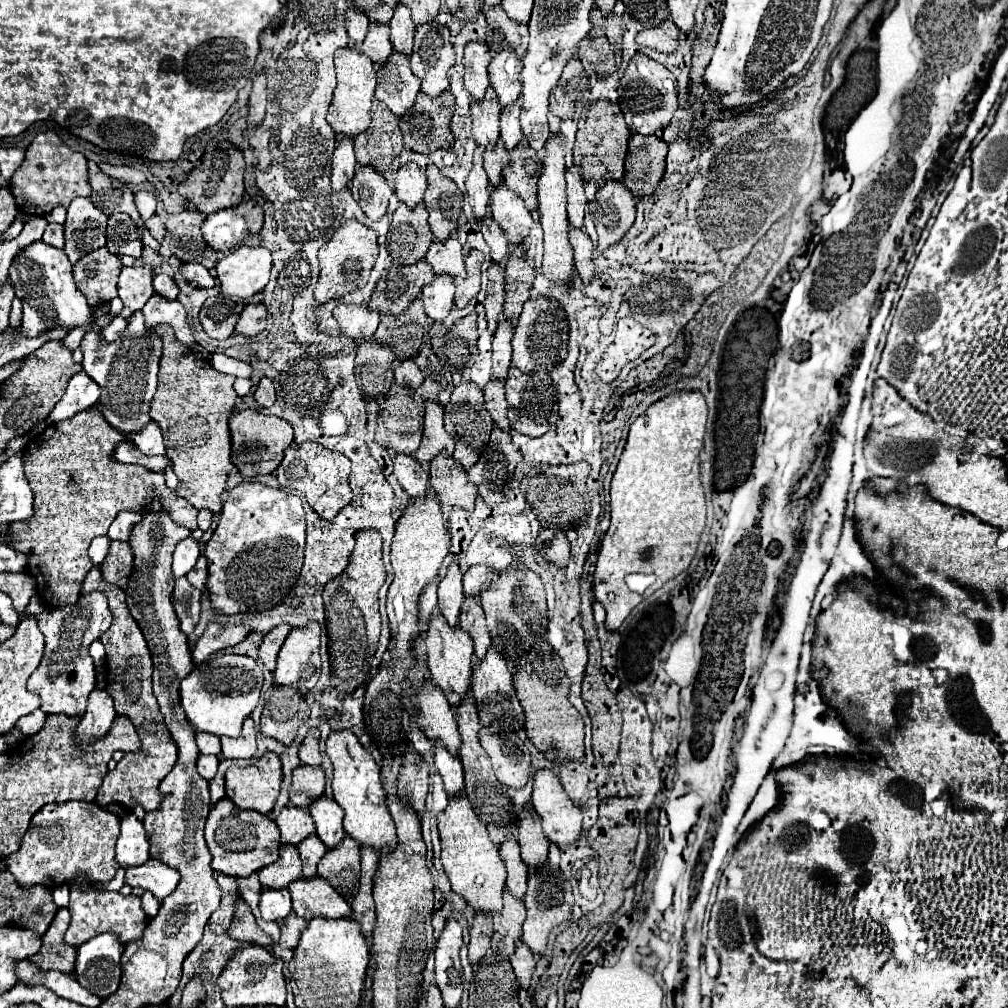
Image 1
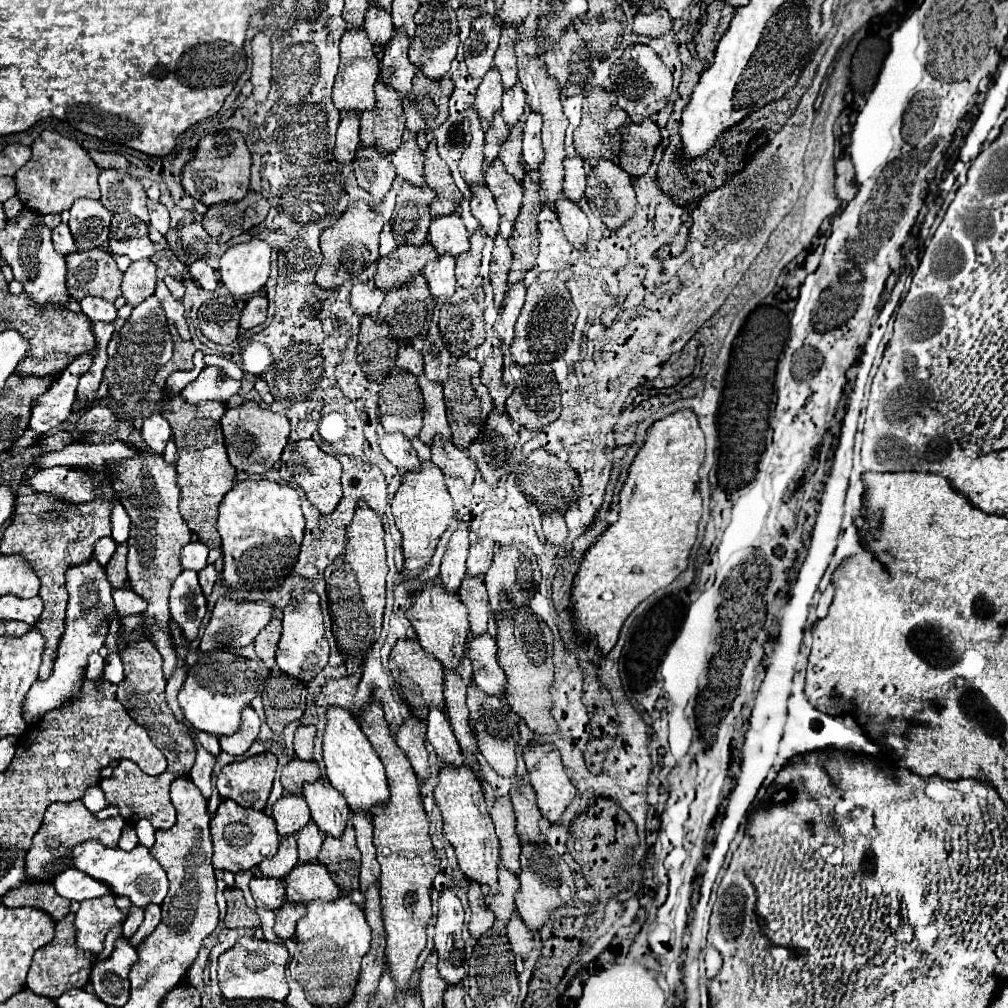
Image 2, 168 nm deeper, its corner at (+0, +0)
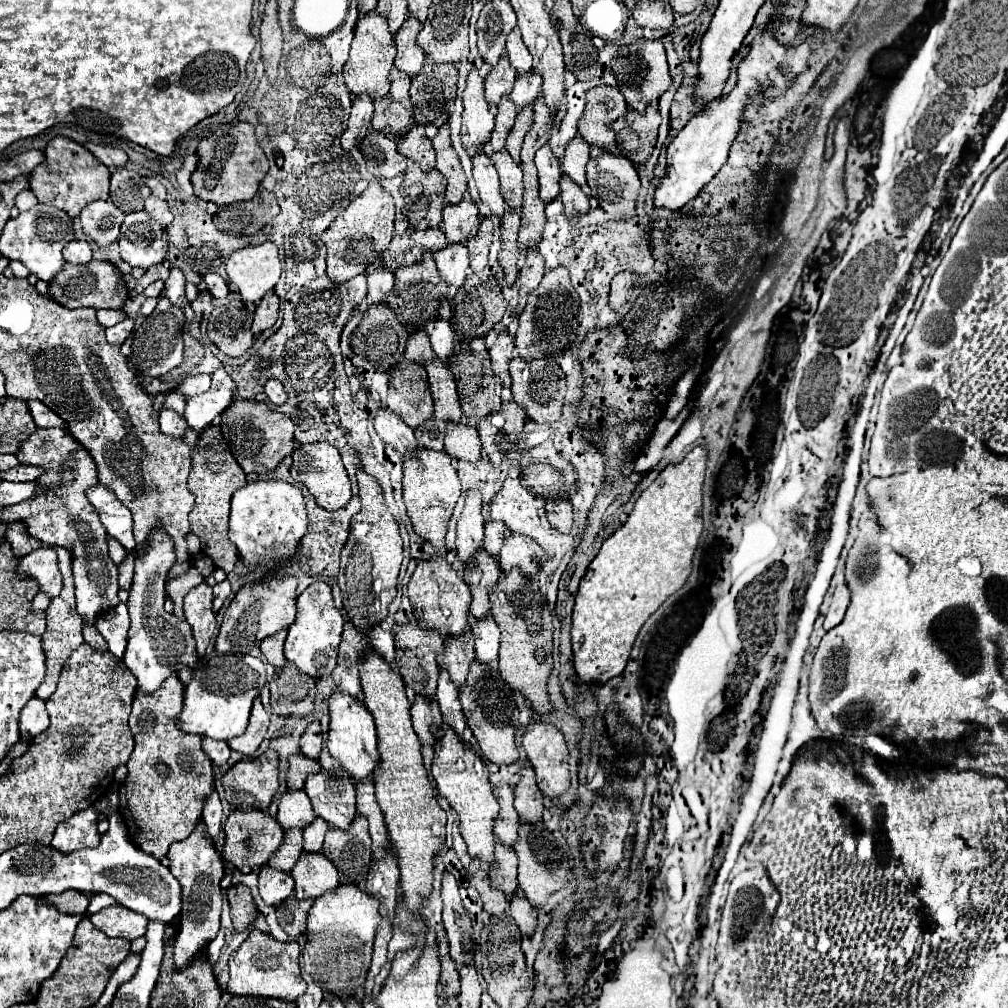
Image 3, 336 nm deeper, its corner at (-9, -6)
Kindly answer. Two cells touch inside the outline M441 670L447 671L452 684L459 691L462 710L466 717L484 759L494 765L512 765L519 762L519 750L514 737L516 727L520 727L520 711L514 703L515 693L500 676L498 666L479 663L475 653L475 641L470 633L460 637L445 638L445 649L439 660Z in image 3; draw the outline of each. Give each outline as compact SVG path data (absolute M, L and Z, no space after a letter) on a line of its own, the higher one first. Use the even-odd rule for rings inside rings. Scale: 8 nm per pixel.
M470 633L460 637L445 638L444 653L439 660L440 668L449 673L457 691L464 689L470 666L476 661L475 641Z
M478 660L470 666L466 685L459 692L462 710L466 717L467 726L470 727L478 745L482 750L484 759L494 765L512 765L519 762L519 750L514 737L516 727L520 727L520 711L514 703L515 693L500 676L498 666L486 666Z

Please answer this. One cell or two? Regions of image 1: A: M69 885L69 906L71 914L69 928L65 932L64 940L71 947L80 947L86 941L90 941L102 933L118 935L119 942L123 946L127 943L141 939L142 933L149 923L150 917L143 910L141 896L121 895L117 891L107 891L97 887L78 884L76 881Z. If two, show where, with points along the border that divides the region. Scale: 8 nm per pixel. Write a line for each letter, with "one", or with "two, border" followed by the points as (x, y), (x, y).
A: one

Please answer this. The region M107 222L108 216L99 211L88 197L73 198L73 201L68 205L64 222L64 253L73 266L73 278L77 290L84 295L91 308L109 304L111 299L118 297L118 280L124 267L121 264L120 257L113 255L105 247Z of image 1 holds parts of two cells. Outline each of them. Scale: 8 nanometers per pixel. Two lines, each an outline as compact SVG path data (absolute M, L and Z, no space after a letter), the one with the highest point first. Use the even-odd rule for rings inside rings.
M76 197L68 205L64 222L64 253L75 266L81 257L105 247L108 216L88 197Z
M106 247L87 253L73 266L73 278L77 290L84 295L91 308L109 304L111 299L118 297L118 280L123 267L120 257L110 253Z

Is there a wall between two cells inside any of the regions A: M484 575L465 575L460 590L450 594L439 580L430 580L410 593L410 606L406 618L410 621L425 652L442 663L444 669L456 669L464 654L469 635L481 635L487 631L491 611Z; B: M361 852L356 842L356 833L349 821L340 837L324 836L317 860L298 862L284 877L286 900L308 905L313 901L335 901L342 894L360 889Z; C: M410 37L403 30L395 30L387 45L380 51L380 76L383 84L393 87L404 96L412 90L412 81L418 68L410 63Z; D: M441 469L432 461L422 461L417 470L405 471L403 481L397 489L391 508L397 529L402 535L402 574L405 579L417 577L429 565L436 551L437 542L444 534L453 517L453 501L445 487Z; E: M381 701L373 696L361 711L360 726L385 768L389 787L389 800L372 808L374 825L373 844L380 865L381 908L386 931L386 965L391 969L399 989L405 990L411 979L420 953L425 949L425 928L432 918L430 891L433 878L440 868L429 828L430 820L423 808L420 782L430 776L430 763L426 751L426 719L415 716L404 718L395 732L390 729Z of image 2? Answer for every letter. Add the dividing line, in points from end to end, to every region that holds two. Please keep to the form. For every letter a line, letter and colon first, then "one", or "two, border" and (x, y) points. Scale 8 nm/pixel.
A: two, border (456, 594), (467, 611), (469, 634)
B: two, border (316, 861), (326, 868), (330, 878), (342, 893)
C: one
D: one
E: two, border (395, 732), (396, 744), (405, 753), (419, 782)

